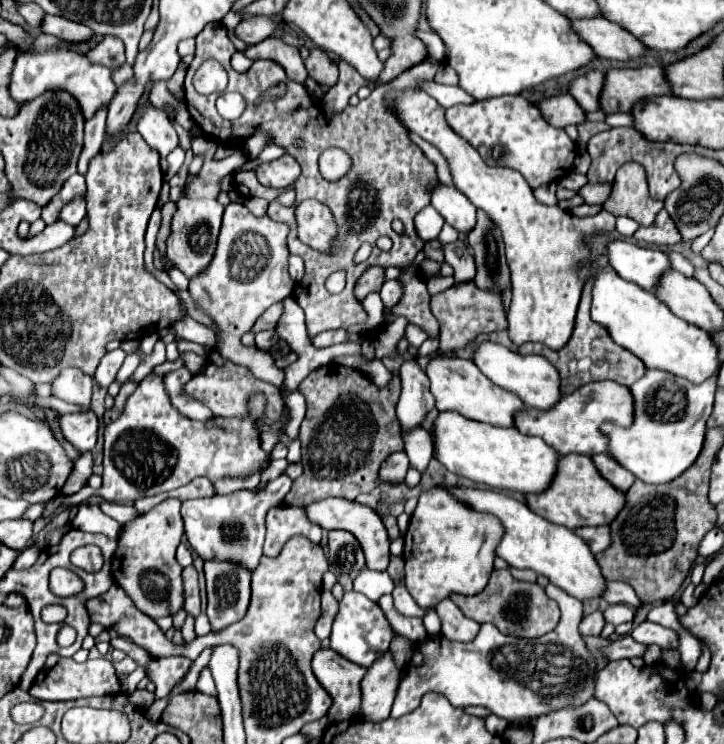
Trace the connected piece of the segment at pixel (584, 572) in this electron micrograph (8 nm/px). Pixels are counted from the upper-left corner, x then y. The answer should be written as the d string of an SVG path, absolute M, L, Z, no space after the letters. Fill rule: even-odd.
M450 488L456 498L468 502L472 508L480 512L490 512L498 516L498 520L504 524L506 534L496 548L496 554L504 558L512 568L518 570L534 570L540 576L546 576L550 584L560 586L564 592L572 594L580 602L602 598L604 592L608 590L604 574L600 574L600 566L590 550L590 546L574 532L568 530L566 526L550 524L538 514L534 514L524 502L518 502L512 496L506 496L502 492L486 490L486 488Z

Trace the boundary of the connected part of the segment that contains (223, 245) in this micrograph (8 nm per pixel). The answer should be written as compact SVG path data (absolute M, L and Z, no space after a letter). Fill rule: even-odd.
M240 202L228 204L212 266L208 266L204 274L192 278L188 288L196 306L214 320L214 350L220 350L220 356L226 360L248 368L256 378L274 386L282 384L284 370L274 366L274 358L268 352L246 348L240 338L254 326L256 318L266 308L284 300L294 290L294 280L288 276L288 232L288 224L284 226L282 222L274 222L270 216L256 218Z

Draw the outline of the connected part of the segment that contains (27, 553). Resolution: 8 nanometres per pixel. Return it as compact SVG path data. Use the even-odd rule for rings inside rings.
M26 548L22 554L20 554L20 558L16 560L16 566L14 568L28 568L28 566L32 566L36 560L38 560L38 554L40 554L40 550L38 548Z

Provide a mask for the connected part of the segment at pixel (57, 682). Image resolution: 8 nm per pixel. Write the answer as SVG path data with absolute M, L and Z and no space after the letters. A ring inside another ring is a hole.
M50 654L46 662L56 662L54 666L44 666L36 680L32 682L30 694L36 700L76 700L76 698L88 698L88 696L108 696L118 694L122 690L122 684L118 680L118 674L110 660L98 658L98 660L86 660L84 664L74 662L72 658L62 658L58 654Z

